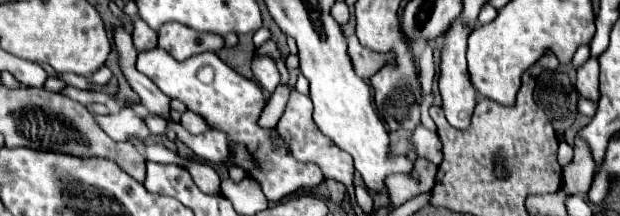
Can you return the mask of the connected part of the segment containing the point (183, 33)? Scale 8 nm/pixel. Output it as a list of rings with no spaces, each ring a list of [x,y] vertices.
[[[165,23],[159,29],[159,47],[169,51],[177,61],[189,59],[205,51],[223,49],[225,39],[215,33],[197,33],[179,23]]]

